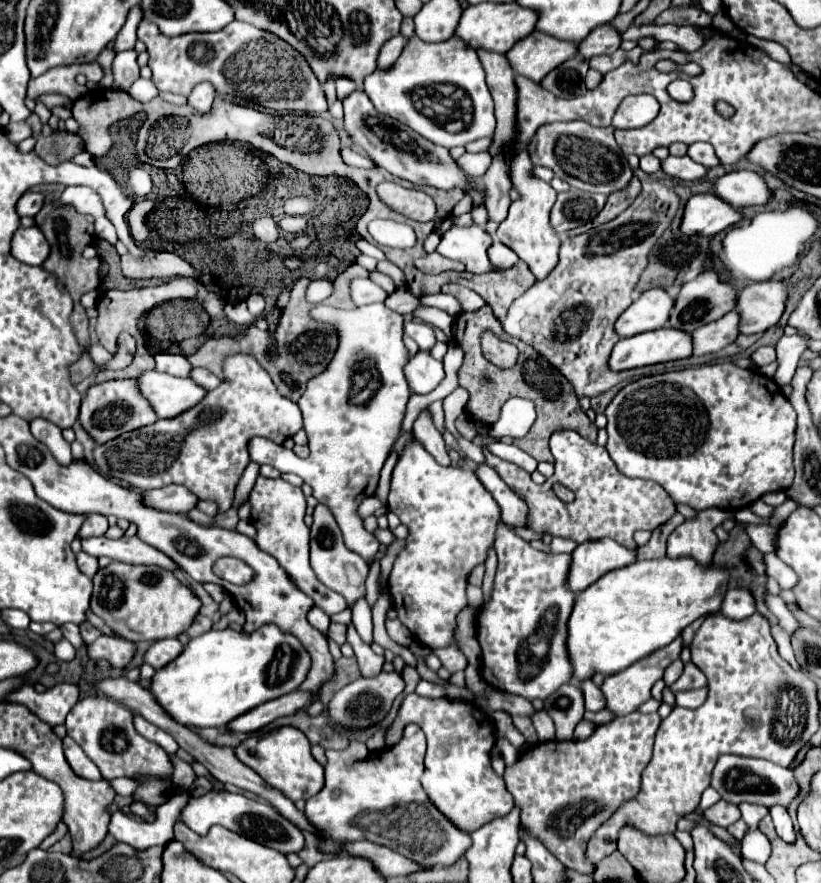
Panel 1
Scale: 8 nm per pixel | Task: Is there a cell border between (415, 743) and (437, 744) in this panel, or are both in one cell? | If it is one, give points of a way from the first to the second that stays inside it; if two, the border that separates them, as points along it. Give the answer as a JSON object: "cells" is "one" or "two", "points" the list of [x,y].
{"cells":"two","points":[[385,748],[397,745],[402,740],[404,729],[409,724],[420,726],[427,739],[422,787],[428,799],[431,799]]}

